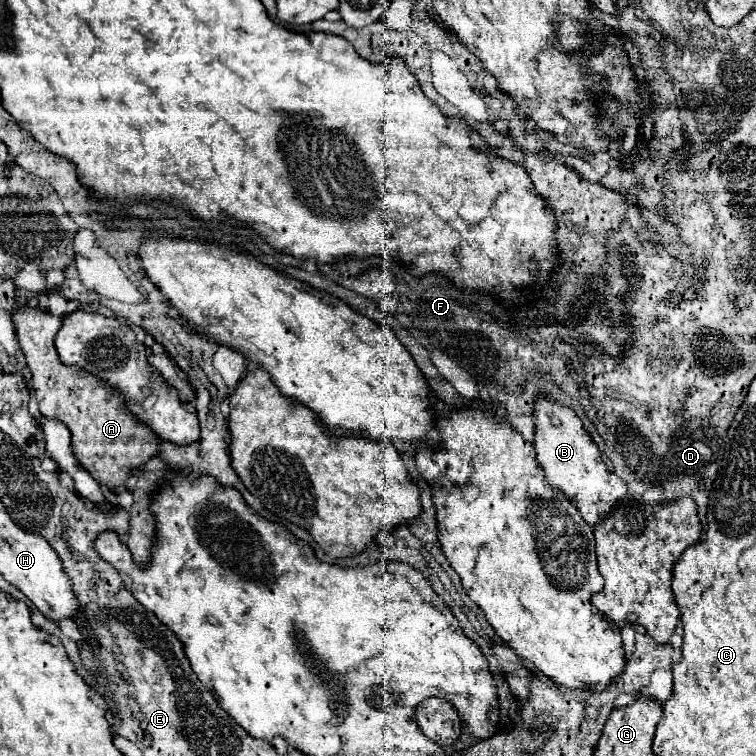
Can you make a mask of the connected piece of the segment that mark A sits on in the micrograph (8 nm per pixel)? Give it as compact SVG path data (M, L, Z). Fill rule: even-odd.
M18 305L12 313L12 321L16 327L20 349L32 373L32 385L36 391L40 413L46 419L62 421L70 429L72 451L82 467L86 467L86 471L94 475L94 479L100 479L100 483L110 487L112 491L118 485L126 485L128 473L136 467L142 467L160 451L158 437L154 437L146 425L130 415L130 411L124 407L122 395L118 395L116 389L106 387L88 371L76 365L64 365L60 361L54 347L54 337L62 327L62 317L54 317L40 307L30 309L30 305Z

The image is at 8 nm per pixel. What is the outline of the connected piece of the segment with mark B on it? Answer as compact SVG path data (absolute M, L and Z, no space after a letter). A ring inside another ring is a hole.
M538 397L532 415L536 419L532 447L536 451L536 461L544 469L546 481L568 495L586 523L600 523L626 495L626 483L608 471L592 435L584 429L584 423L574 409L560 405L550 397Z

